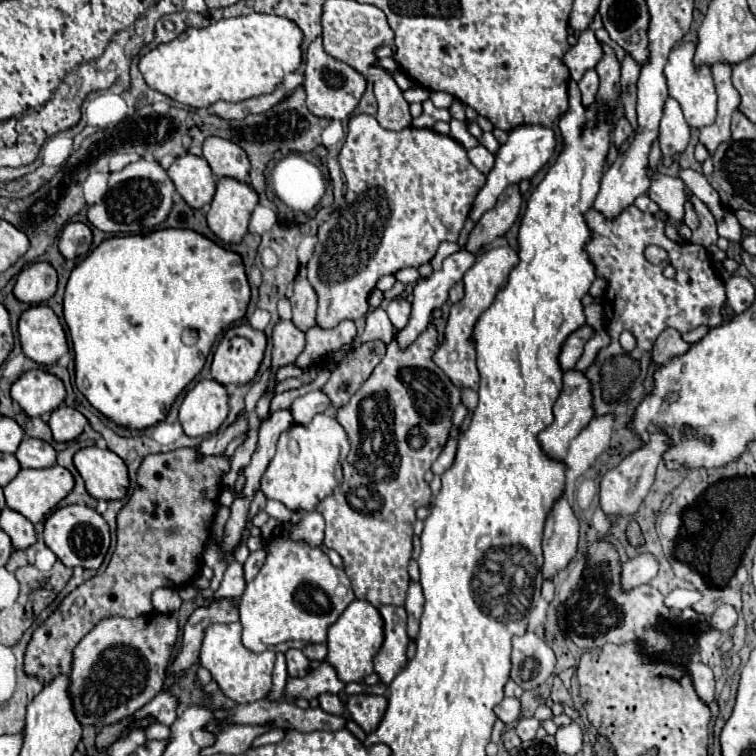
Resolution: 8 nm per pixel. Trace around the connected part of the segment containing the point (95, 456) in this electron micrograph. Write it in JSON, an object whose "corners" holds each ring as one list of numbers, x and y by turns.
{"corners":[[89,446,73,456,73,464,95,500,123,500,127,496,127,466,115,452]]}

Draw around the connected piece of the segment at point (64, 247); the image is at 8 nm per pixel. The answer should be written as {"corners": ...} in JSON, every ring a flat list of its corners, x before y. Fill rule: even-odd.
{"corners":[[69,222,61,236,59,236,59,252,67,258,67,260,77,260,89,254,91,250,91,230,87,224,81,222]]}

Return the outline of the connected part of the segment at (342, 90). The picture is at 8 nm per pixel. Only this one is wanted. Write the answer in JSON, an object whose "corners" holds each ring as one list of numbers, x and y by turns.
{"corners":[[321,38,311,42,307,50,307,60,305,60,305,82,303,88,307,92,307,108,311,114,327,120,345,120,353,114,355,106,359,104,363,92,365,92,365,76,353,70,351,66,331,58,321,44]]}

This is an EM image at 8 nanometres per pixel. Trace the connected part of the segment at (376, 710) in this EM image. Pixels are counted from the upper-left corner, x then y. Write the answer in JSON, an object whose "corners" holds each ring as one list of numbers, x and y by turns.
{"corners":[[355,694,347,700,347,712,367,734,373,732,387,710,387,698,375,694]]}

